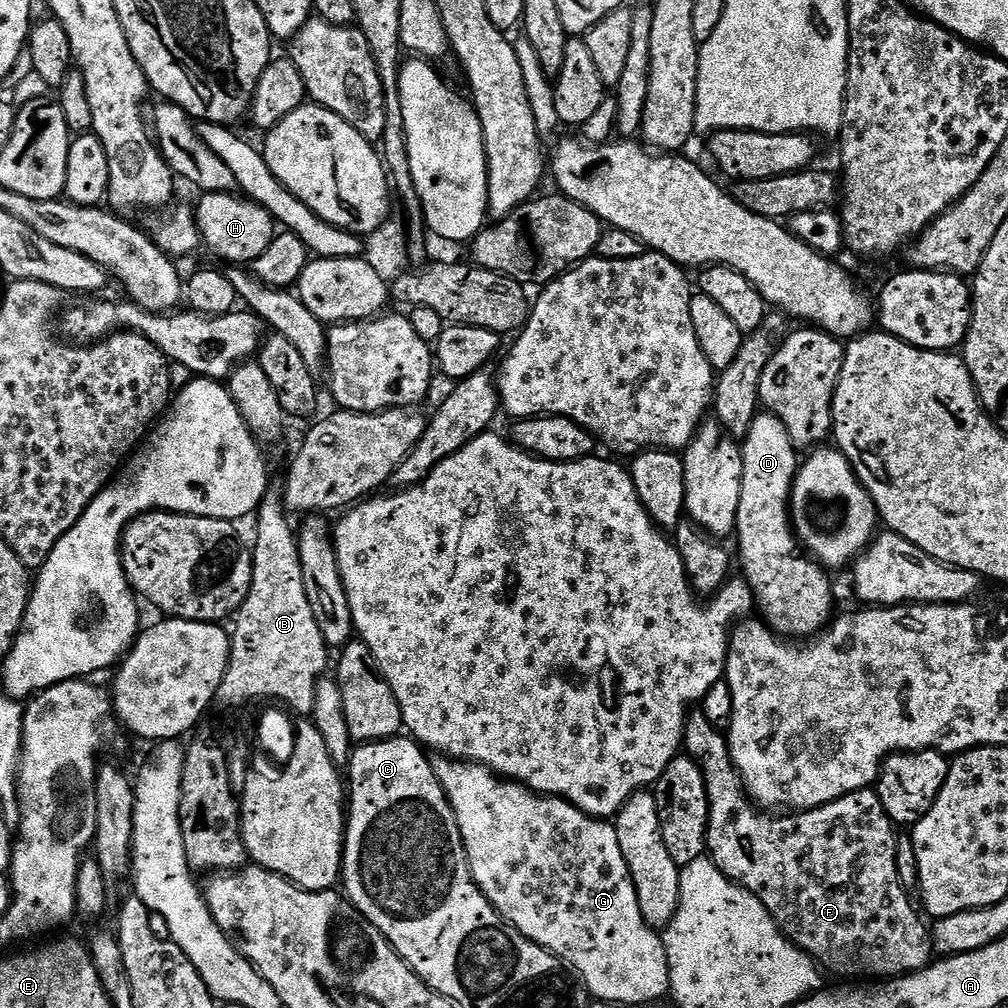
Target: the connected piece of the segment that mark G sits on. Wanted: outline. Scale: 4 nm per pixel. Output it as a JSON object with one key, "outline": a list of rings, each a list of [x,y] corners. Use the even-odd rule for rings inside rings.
{"outline":[[[439,754],[433,755],[431,761],[434,774],[456,815],[458,830],[462,834],[462,842],[470,866],[470,874],[476,885],[482,890],[484,897],[495,906],[496,913],[505,922],[518,929],[527,940],[533,940],[535,944],[552,953],[557,961],[567,965],[582,981],[589,997],[628,1006],[628,1004],[652,1004],[655,1000],[669,995],[670,974],[668,973],[668,959],[666,958],[664,942],[661,933],[644,921],[644,915],[638,906],[636,883],[632,881],[632,875],[626,866],[626,858],[622,858],[622,846],[618,846],[615,823],[604,818],[587,816],[582,810],[578,810],[578,806],[574,806],[569,800],[563,800],[560,796],[542,796],[524,784],[517,784],[514,780],[501,778],[496,773],[491,772],[489,768],[485,768],[483,764],[454,760],[450,756]]]}

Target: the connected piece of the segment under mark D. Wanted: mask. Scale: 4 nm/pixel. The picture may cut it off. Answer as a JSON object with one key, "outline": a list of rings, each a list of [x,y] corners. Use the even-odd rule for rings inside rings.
{"outline":[[[767,410],[761,411],[760,415],[754,418],[752,428],[748,435],[742,441],[742,451],[744,454],[744,465],[742,466],[742,498],[738,498],[738,518],[736,519],[735,535],[740,536],[740,556],[738,552],[738,564],[744,567],[742,572],[743,579],[747,580],[748,588],[752,591],[752,598],[755,607],[760,608],[759,615],[762,617],[765,624],[781,638],[812,638],[817,635],[833,619],[834,611],[832,612],[832,584],[828,581],[829,573],[811,555],[806,554],[799,540],[796,539],[796,533],[792,527],[792,513],[790,505],[792,502],[792,487],[796,481],[798,471],[798,449],[796,444],[790,438],[790,434],[786,434],[786,426],[782,426],[782,422],[774,413]]]}

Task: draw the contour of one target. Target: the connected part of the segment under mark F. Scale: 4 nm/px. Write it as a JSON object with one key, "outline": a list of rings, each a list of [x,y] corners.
{"outline":[[[693,710],[689,712],[688,726],[684,730],[683,747],[686,749],[687,755],[691,756],[692,760],[702,770],[702,774],[704,775],[704,782],[708,785],[708,846],[706,849],[707,855],[718,866],[718,870],[722,870],[722,874],[726,874],[726,878],[730,878],[736,884],[741,884],[743,888],[746,889],[746,891],[748,891],[750,894],[754,894],[760,899],[760,901],[762,902],[762,906],[766,906],[766,910],[774,918],[774,922],[781,928],[781,930],[784,932],[784,935],[787,936],[793,944],[798,945],[798,947],[800,947],[800,949],[802,949],[802,951],[804,951],[807,956],[812,957],[812,959],[820,965],[821,969],[828,971],[829,968],[829,970],[832,971],[833,974],[836,976],[872,976],[868,978],[895,978],[897,976],[906,976],[910,972],[921,972],[923,968],[928,967],[930,961],[933,959],[934,956],[930,928],[927,923],[924,925],[923,922],[920,921],[921,913],[918,911],[917,905],[914,903],[914,900],[914,905],[912,905],[912,900],[910,897],[908,897],[911,896],[909,889],[904,888],[902,886],[902,882],[898,878],[898,850],[896,849],[896,837],[898,835],[898,828],[897,825],[893,824],[892,819],[890,819],[889,816],[886,814],[886,810],[884,809],[884,807],[882,806],[882,802],[880,801],[880,795],[877,794],[876,791],[874,791],[872,788],[863,788],[862,790],[851,792],[850,794],[846,794],[842,798],[838,798],[834,802],[823,804],[822,806],[818,806],[817,808],[805,808],[803,810],[796,810],[793,811],[791,814],[773,814],[771,811],[761,810],[759,807],[757,807],[757,805],[752,803],[752,797],[748,795],[748,792],[744,788],[744,783],[742,782],[742,778],[740,777],[740,771],[736,769],[736,767],[734,766],[734,762],[732,761],[732,755],[730,754],[730,750],[728,749],[727,735],[725,735],[725,733],[721,731],[721,729],[710,726],[710,722],[706,722],[706,714],[702,710]]]}

